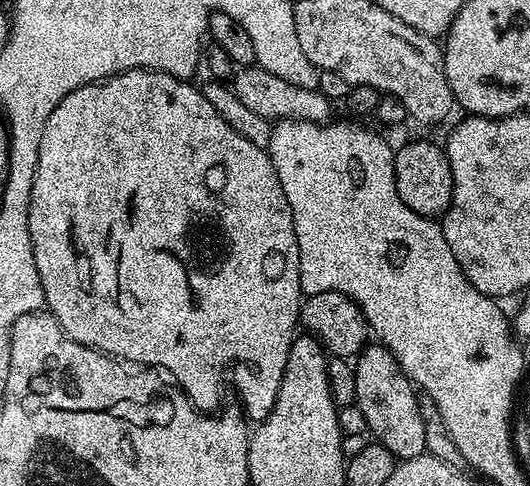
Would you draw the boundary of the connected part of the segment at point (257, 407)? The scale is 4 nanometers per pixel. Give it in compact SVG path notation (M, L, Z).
M126 70L103 82L69 92L69 96L53 108L49 120L45 120L41 152L37 156L37 176L33 176L33 196L29 200L29 236L33 240L33 256L37 260L37 276L41 276L46 309L73 340L127 364L162 368L172 379L179 378L175 379L178 385L200 412L214 411L220 405L219 385L223 382L223 369L231 365L243 366L243 378L237 379L235 386L244 398L242 409L252 423L258 424L269 416L277 400L281 376L289 360L289 348L297 337L295 326L297 330L300 325L297 236L289 200L285 200L270 153L250 142L245 135L238 134L219 115L218 108L191 85L195 84L161 74L158 70Z

